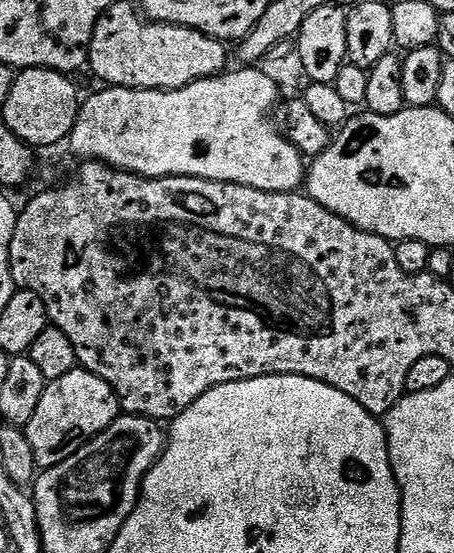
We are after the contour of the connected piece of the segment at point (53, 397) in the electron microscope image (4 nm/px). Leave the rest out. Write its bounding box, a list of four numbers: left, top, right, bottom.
[23,366,118,469]

